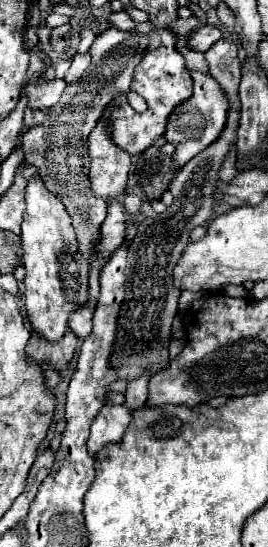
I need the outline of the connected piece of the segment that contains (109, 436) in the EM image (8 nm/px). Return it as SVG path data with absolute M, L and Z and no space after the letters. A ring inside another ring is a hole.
M104 406L94 418L90 428L88 452L92 454L92 458L96 458L102 446L120 440L128 424L130 424L130 410L126 406Z

